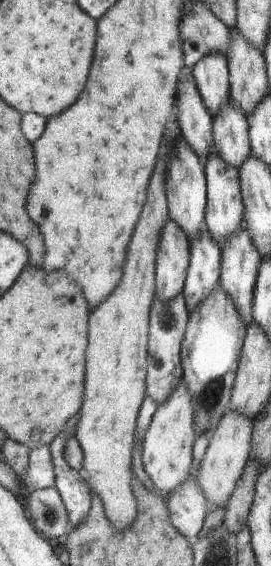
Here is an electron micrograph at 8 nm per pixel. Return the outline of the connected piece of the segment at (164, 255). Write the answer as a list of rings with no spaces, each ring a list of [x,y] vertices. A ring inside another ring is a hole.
[[[167,220],[159,240],[157,260],[157,291],[161,302],[175,300],[185,287],[189,264],[189,240],[173,220]]]

